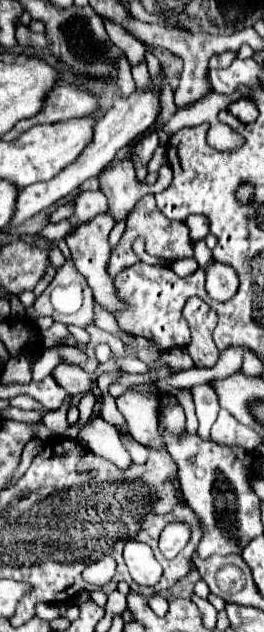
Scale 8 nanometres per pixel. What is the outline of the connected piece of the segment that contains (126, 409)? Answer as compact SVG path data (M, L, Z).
M126 390L116 398L116 406L128 422L130 434L136 442L150 450L166 450L158 430L158 400L148 392Z

